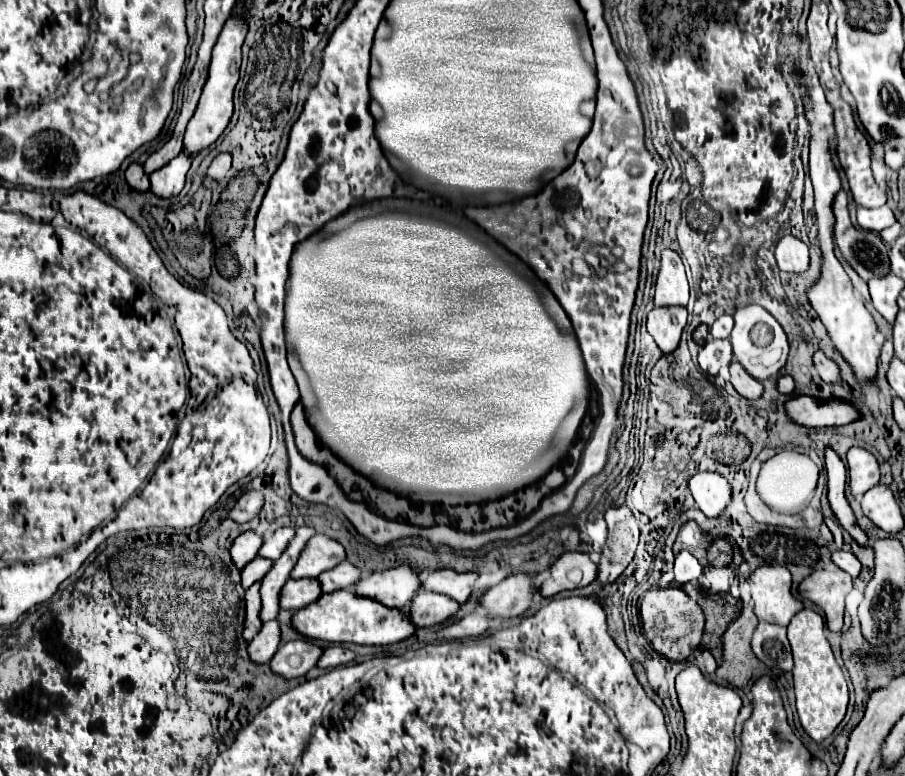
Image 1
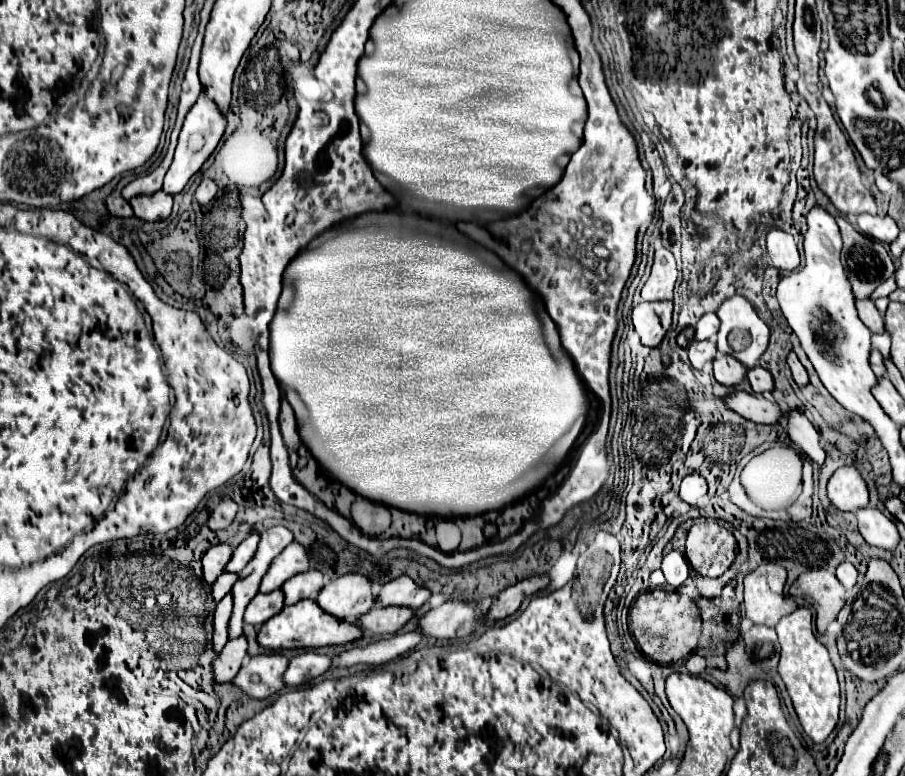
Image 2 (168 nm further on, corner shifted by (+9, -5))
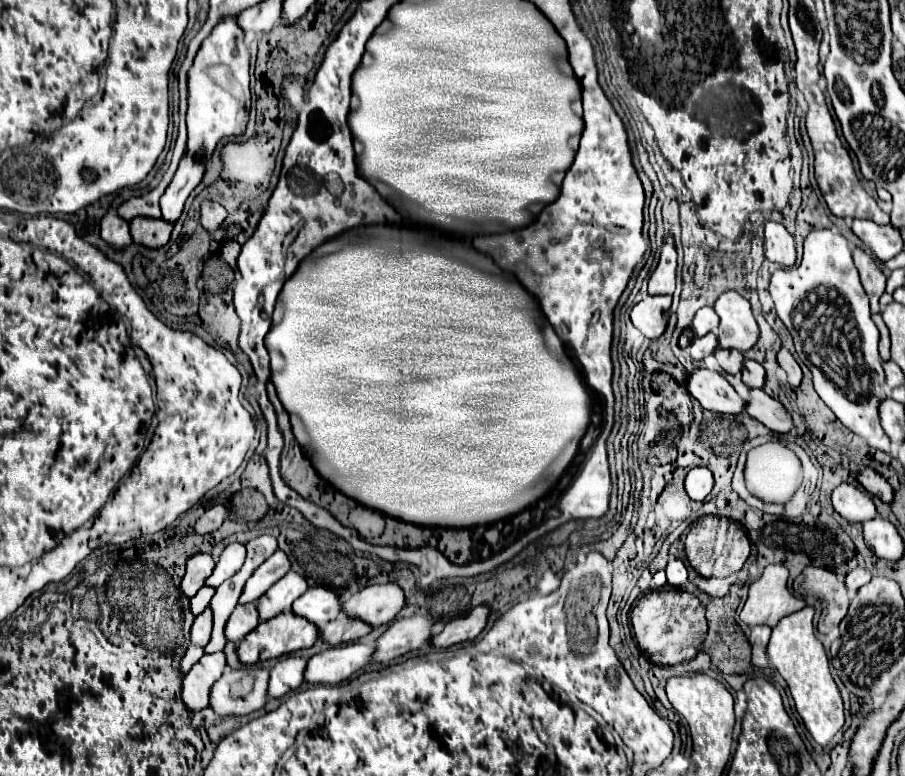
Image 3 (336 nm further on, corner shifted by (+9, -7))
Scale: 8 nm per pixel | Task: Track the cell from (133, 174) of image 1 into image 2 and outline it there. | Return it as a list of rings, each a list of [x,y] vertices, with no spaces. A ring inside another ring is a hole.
[[[111,193],[107,197],[107,207],[109,207],[111,215],[117,215],[117,217],[131,217],[133,215],[129,201],[125,201],[121,193]]]

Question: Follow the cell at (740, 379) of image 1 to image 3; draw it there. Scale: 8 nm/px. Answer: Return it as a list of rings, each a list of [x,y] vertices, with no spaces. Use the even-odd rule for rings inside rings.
[[[717,347],[715,357],[717,357],[717,361],[719,361],[719,365],[723,367],[725,373],[735,375],[735,373],[739,373],[743,369],[745,357],[737,349],[721,349],[721,347]]]

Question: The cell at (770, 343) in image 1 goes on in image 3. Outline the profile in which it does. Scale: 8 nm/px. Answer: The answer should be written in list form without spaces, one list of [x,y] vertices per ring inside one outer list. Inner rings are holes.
[[[725,291],[715,301],[715,311],[721,317],[719,323],[719,345],[725,349],[747,351],[759,337],[757,321],[751,313],[751,305],[737,291]]]

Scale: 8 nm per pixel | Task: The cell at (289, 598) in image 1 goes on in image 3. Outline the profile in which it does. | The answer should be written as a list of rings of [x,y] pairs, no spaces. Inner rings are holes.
[[[255,603],[249,605],[237,605],[235,611],[231,613],[227,625],[225,625],[225,637],[227,641],[241,641],[247,633],[251,633],[259,623]]]

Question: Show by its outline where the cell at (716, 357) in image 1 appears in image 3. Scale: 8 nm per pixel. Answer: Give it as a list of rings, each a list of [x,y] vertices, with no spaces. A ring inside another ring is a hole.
[[[707,333],[705,337],[699,337],[691,343],[691,355],[693,359],[701,361],[705,355],[711,355],[715,349],[717,349],[717,337],[713,333]]]

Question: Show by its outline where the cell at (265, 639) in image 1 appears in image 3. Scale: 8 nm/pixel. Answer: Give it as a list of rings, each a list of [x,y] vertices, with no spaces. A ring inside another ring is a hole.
[[[225,653],[203,655],[189,673],[183,675],[181,701],[187,711],[197,713],[209,705],[209,689],[225,669]]]

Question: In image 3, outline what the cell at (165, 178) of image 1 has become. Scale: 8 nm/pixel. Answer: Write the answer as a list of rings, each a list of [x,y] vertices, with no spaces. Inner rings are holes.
[[[135,217],[129,225],[133,243],[143,245],[147,249],[159,249],[163,247],[171,237],[173,225],[163,219],[147,219],[147,217]]]

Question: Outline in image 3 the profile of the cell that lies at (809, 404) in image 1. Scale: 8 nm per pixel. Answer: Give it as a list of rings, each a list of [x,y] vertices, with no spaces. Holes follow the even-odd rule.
[[[703,367],[687,373],[687,391],[701,403],[703,409],[713,413],[743,413],[745,401],[717,371]]]

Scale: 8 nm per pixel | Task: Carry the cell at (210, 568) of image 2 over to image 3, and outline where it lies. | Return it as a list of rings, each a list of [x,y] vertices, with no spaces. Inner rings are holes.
[[[197,553],[193,555],[189,561],[187,561],[187,567],[185,567],[185,575],[181,579],[181,593],[185,597],[193,597],[203,585],[205,585],[205,579],[211,575],[215,567],[215,561],[209,553]]]

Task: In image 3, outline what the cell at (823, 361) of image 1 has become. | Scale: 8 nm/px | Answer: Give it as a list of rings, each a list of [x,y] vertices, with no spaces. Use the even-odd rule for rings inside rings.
[[[781,349],[777,353],[777,363],[787,371],[789,385],[799,387],[799,383],[801,383],[801,367],[799,367],[799,363],[793,359],[793,355],[787,349]]]

